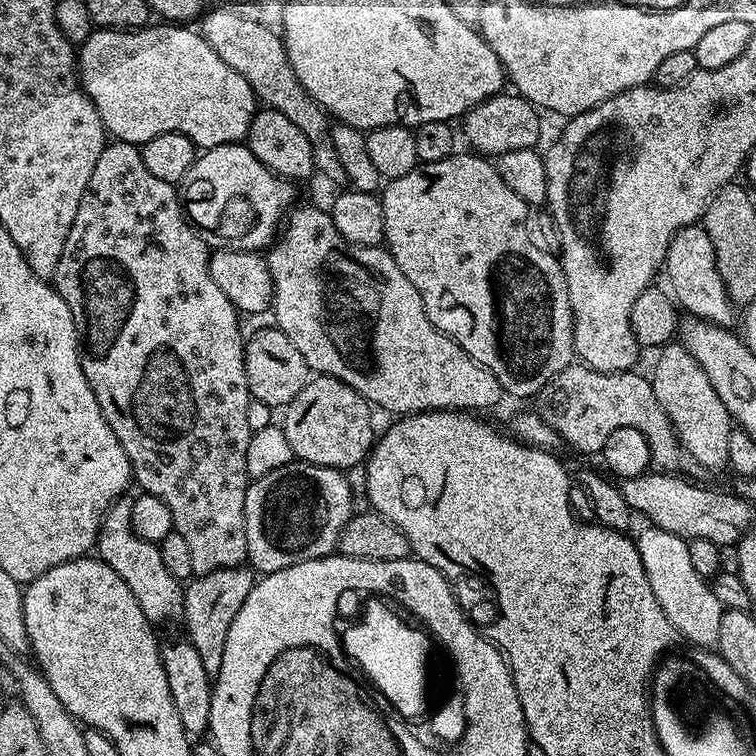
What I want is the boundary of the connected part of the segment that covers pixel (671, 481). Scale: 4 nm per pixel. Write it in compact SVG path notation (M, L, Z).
M649 470L619 485L620 493L626 498L633 513L645 516L654 528L670 530L685 540L706 538L715 544L736 544L740 537L753 527L753 505L743 496L732 492L711 492L700 484L687 484L680 474L669 474L663 470Z

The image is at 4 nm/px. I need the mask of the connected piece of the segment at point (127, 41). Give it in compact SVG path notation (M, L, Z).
M156 22L151 26L145 26L135 30L117 30L114 28L101 28L94 30L86 38L84 44L78 48L78 75L80 84L84 88L84 93L95 102L96 108L100 111L100 117L104 123L104 131L109 137L116 140L125 140L127 144L143 146L146 142L150 142L150 138L158 138L158 134L170 134L171 132L181 132L190 137L195 142L197 149L203 150L213 148L214 146L222 146L223 144L238 144L247 137L250 130L250 122L258 111L258 101L252 92L250 82L246 82L246 78L242 78L242 74L238 74L238 70L230 70L230 66L226 66L226 62L222 62L222 58L218 58L218 54L214 54L214 50L204 41L199 31L190 29L188 26L181 26L176 22Z

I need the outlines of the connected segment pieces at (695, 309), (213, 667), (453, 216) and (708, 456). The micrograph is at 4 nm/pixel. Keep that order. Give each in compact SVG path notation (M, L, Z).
M704 227L684 228L674 237L664 259L663 271L666 276L668 272L668 280L672 283L670 292L675 303L683 311L685 308L688 316L697 316L700 320L708 320L721 326L731 325L734 305L729 300L726 286L719 276L718 266L715 264L715 248Z
M241 566L214 570L205 576L195 577L185 587L182 625L188 631L187 641L198 650L198 658L202 658L202 666L206 666L208 676L215 678L218 670L222 670L222 654L226 654L226 634L230 634L230 626L234 623L234 618L238 618L238 610L242 610L242 602L246 602L253 583L253 573Z
M453 154L429 164L421 162L414 170L410 170L410 174L402 174L402 178L394 178L383 185L380 201L382 202L382 218L386 218L384 244L386 251L394 258L394 262L398 262L398 270L402 270L402 274L410 278L414 290L418 290L426 306L426 314L430 322L434 322L434 326L438 326L438 330L445 332L451 340L458 342L458 346L462 346L462 350L466 350L466 354L474 357L483 368L490 370L494 378L498 378L498 382L504 387L509 397L512 395L532 398L542 390L542 386L546 386L546 382L550 382L550 378L554 378L554 374L567 368L574 360L572 311L564 268L553 253L551 256L546 249L539 248L532 241L527 224L529 205L524 204L522 198L518 198L518 194L514 194L514 190L506 186L506 182L502 182L495 163L479 154L467 155Z
M679 342L663 345L658 355L660 357L650 371L654 398L658 398L658 406L666 410L670 422L676 427L676 437L684 445L685 453L712 472L719 468L727 469L726 442L732 433L734 421L726 406L722 406L722 398L718 398L714 386L710 386L706 370L698 366L698 362Z

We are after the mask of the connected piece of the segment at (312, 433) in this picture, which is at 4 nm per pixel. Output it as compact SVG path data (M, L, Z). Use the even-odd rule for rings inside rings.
M313 375L282 412L282 427L293 457L305 464L341 470L363 465L374 447L371 411L368 401L346 382L333 376Z

